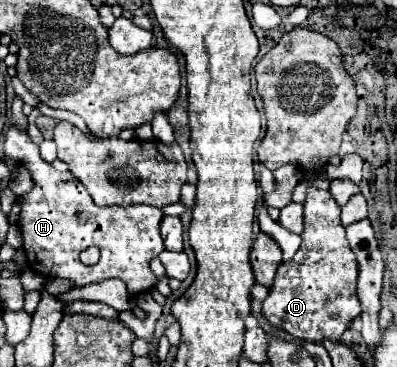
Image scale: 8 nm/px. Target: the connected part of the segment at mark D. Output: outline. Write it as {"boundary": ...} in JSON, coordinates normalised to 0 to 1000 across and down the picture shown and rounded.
{"boundary":[[[791,507],[776,512],[776,534],[766,550],[766,632],[761,632],[761,670],[741,692],[736,708],[710,714],[695,763],[680,785],[670,823],[660,823],[660,856],[685,883],[725,905],[751,926],[786,926],[806,932],[816,916],[831,926],[856,926],[861,910],[877,899],[882,877],[912,856],[907,817],[897,807],[902,774],[902,714],[877,665],[872,621],[856,605],[856,561],[821,518],[796,518]]]}

